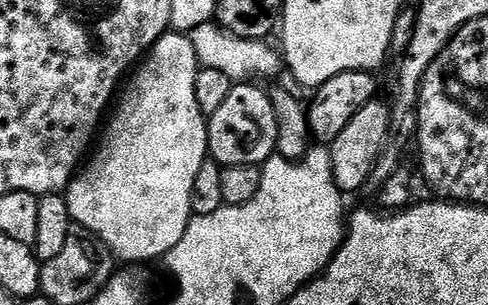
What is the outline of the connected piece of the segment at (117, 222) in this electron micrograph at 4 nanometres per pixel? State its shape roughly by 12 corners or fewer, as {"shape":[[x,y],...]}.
{"shape":[[173,29],[64,192],[118,260],[168,256],[209,155]]}

